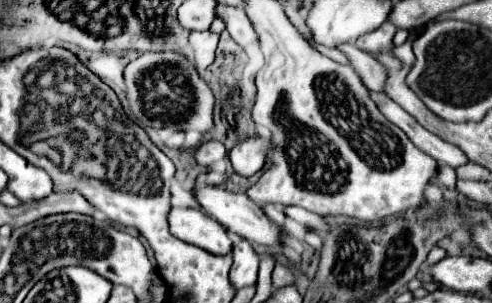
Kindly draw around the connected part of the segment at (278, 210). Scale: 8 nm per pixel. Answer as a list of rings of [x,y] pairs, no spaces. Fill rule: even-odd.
[[[265,205],[265,209],[263,209],[265,213],[267,213],[267,217],[275,223],[275,225],[279,225],[279,227],[283,227],[285,225],[285,211],[283,211],[283,207],[281,205]]]

